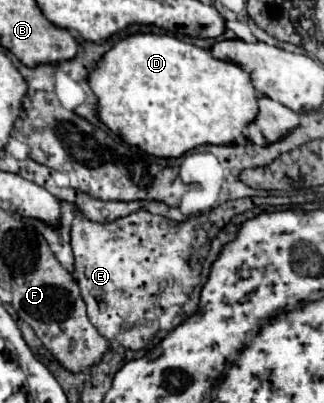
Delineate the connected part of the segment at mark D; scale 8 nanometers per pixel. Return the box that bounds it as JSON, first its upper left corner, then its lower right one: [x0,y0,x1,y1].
[89,33,259,159]

